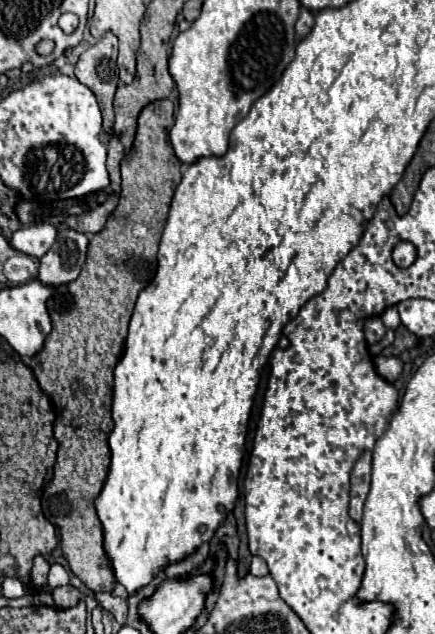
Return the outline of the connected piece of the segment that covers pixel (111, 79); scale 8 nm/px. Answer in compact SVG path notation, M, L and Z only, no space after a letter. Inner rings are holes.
M108 32L94 46L90 46L80 54L80 60L74 70L76 78L96 94L102 110L104 132L108 134L112 132L114 126L112 100L118 86L116 54L118 54L118 38L112 32Z

